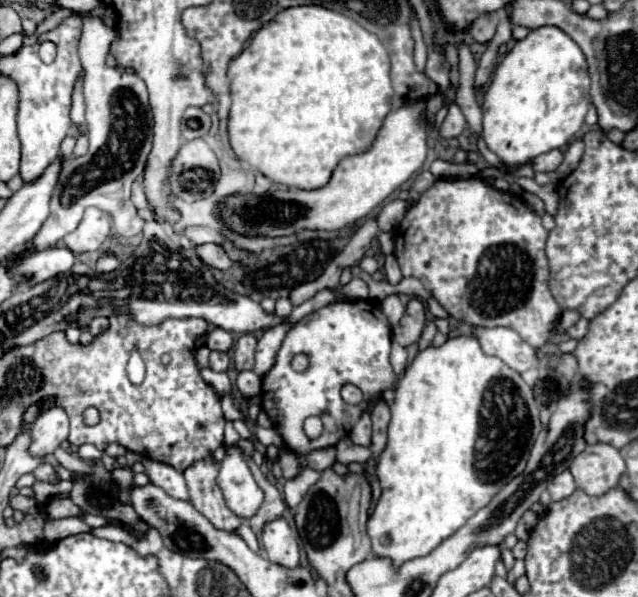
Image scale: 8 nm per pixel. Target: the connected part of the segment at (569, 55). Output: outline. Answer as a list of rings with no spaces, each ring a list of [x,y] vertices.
[[[539,27],[537,31],[531,31],[525,39],[517,41],[515,47],[497,65],[493,81],[485,91],[481,109],[483,109],[481,137],[505,167],[517,169],[533,161],[537,155],[549,153],[553,149],[563,149],[581,129],[585,113],[589,109],[589,73],[585,55],[581,53],[579,45],[557,27]]]

